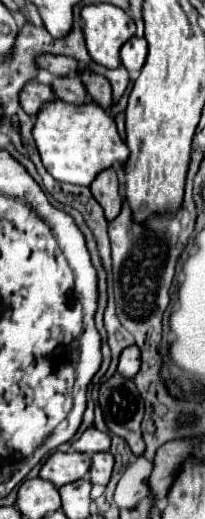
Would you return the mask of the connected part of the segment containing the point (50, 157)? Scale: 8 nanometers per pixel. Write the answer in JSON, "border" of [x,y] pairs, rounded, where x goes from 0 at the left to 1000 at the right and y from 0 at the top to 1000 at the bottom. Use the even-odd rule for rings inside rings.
{"border":[[[273,191],[254,202],[195,210],[156,256],[224,329],[293,353],[439,360],[478,333],[566,318],[605,322],[634,303],[615,276],[566,252],[556,229],[459,198],[312,202],[312,195]]]}

